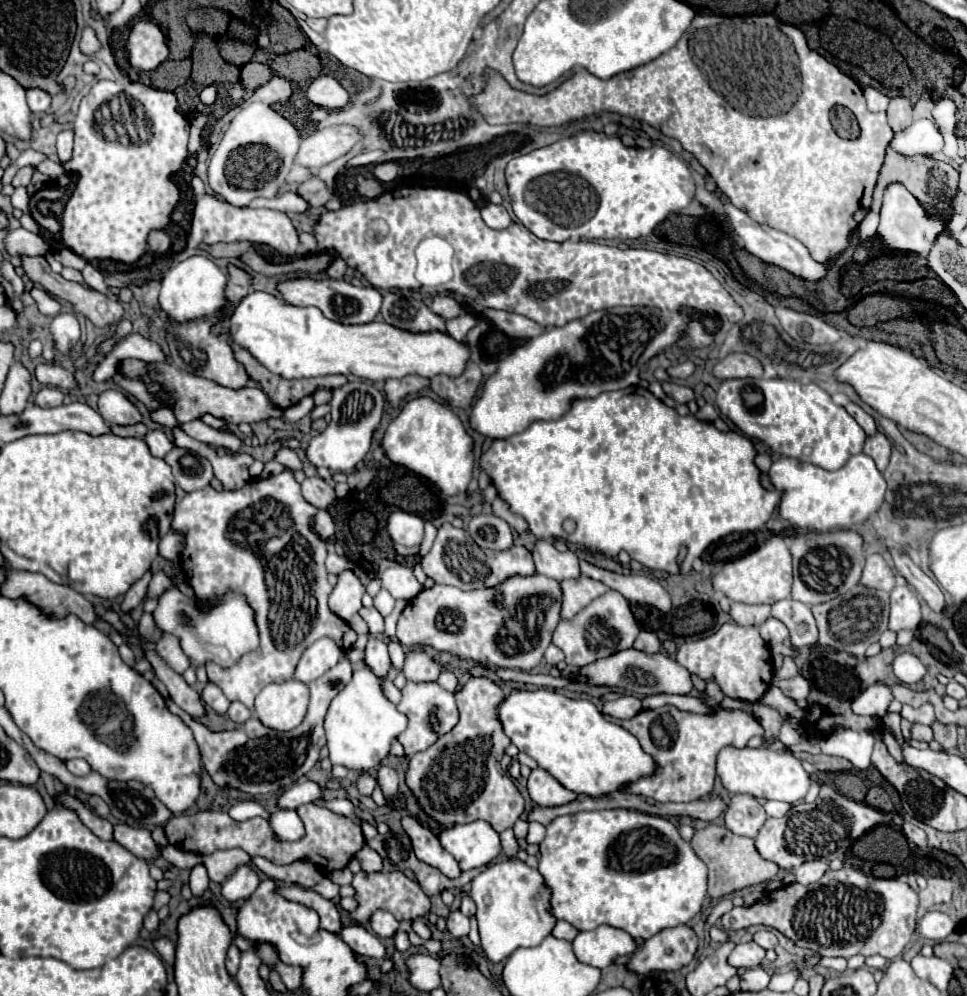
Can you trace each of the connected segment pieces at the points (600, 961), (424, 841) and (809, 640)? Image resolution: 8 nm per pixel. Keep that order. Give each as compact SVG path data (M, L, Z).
M599 926L591 932L579 932L573 940L575 956L595 968L605 968L617 956L627 956L635 948L635 940L625 930L613 926Z
M407 816L403 818L403 828L405 832L409 834L411 838L411 844L413 844L413 850L415 850L415 856L429 864L429 866L435 866L439 868L447 878L457 878L461 874L461 868L457 864L457 860L441 846L439 838L425 826L421 826L415 818Z
M785 598L785 600L775 602L771 608L773 608L771 614L789 628L789 640L793 648L817 644L819 634L817 634L817 626L815 626L811 608L807 604Z

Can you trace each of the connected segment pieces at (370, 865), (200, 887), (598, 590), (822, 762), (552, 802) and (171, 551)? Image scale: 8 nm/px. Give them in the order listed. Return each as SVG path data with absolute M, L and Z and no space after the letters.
M365 844L363 850L357 854L357 860L359 860L363 872L381 872L381 870L383 870L383 860L381 860L381 856L379 856L375 850L371 850L367 844Z
M195 866L191 870L191 882L189 882L189 886L191 886L191 892L193 892L195 898L201 898L205 894L205 890L209 886L209 878L207 878L207 872L205 872L203 866Z
M579 576L579 580L565 580L561 582L561 618L569 620L579 610L583 610L595 596L601 596L609 588L605 584L599 584L597 580L591 580L587 576Z
M799 754L799 758L813 762L817 766L817 770L823 770L823 772L845 772L845 770L853 768L853 764L849 764L845 758L837 758L837 756L825 756L825 754L809 756L809 754Z
M543 768L531 770L531 776L527 780L527 792L537 806L563 806L563 804L569 804L571 800L575 800L575 796L577 796L575 792L563 788Z
M171 530L171 532L167 532L167 536L163 536L163 540L159 542L159 554L165 556L167 560L173 560L173 558L177 558L177 556L181 554L183 542L185 542L185 536L179 534L179 532L175 532L175 530Z

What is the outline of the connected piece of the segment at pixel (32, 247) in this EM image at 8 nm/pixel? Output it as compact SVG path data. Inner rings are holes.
M17 228L17 230L7 232L7 236L5 236L5 250L7 250L9 256L17 256L17 254L43 256L49 250L49 246L45 244L40 235L31 234L25 228Z

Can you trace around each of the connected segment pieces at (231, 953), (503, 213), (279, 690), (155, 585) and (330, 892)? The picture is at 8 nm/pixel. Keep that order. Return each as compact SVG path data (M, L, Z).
M231 944L227 950L227 972L231 976L235 976L237 968L239 968L239 958L241 958L241 950L235 944Z
M487 204L485 208L481 208L481 218L493 230L503 230L511 224L509 212L503 206L497 206L497 204Z
M303 682L269 684L255 698L255 716L271 730L287 732L297 728L307 712L309 688Z
M159 570L159 572L153 576L153 580L149 582L147 598L159 598L169 586L171 586L171 578L169 578L163 570Z
M323 878L319 884L315 884L315 886L305 886L307 890L313 890L313 892L317 892L317 894L321 894L323 898L327 898L327 900L333 900L333 902L337 902L337 892L339 892L339 886L337 884L333 884L329 878Z

